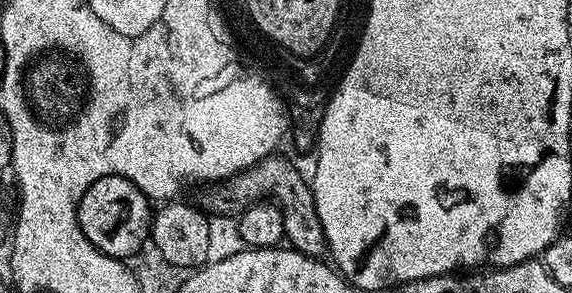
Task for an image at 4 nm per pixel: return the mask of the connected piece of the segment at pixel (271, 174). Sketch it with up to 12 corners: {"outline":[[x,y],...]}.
{"outline":[[263,157],[212,184],[208,214],[243,213],[273,199],[286,244],[329,250],[308,178],[289,158]]}

